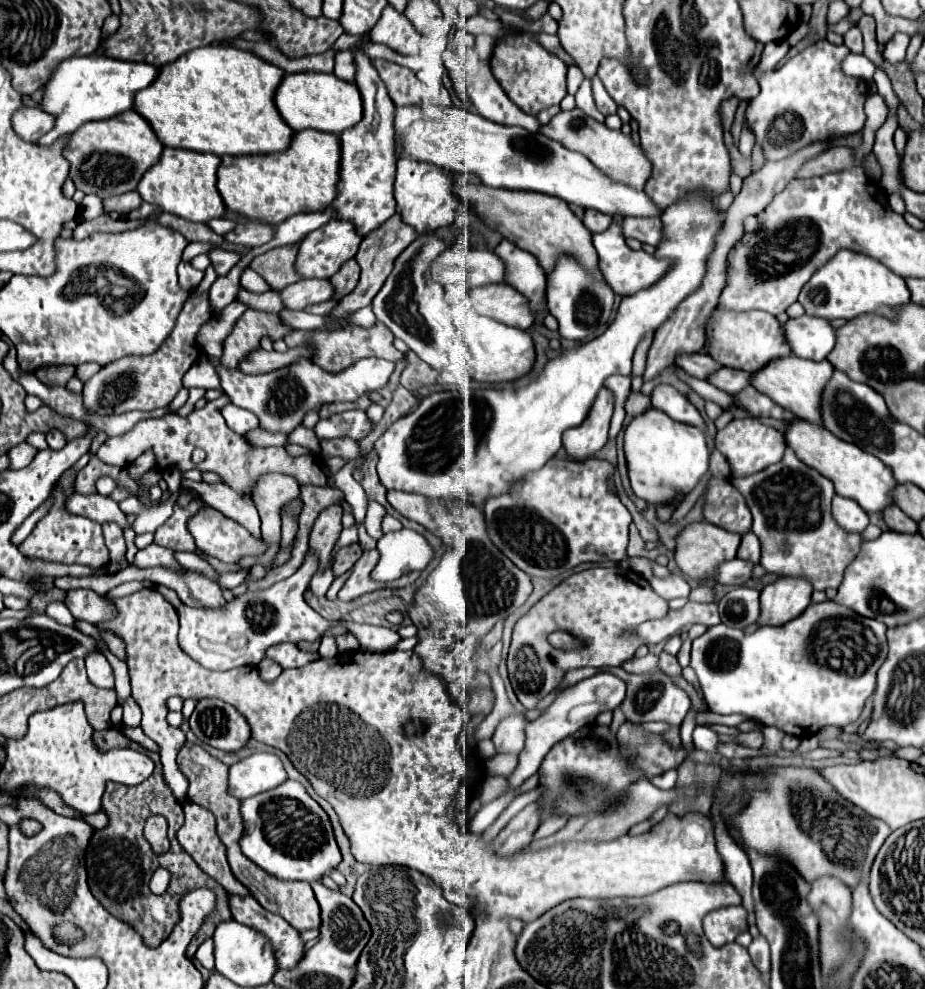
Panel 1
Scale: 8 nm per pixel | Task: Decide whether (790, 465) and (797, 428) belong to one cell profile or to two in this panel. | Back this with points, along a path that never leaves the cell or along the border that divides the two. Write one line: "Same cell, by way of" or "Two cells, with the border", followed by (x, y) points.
Two cells, with the border (787, 448), (792, 448), (792, 451), (795, 451), (796, 457), (802, 463), (808, 464), (808, 467), (819, 471), (820, 475), (828, 479)

